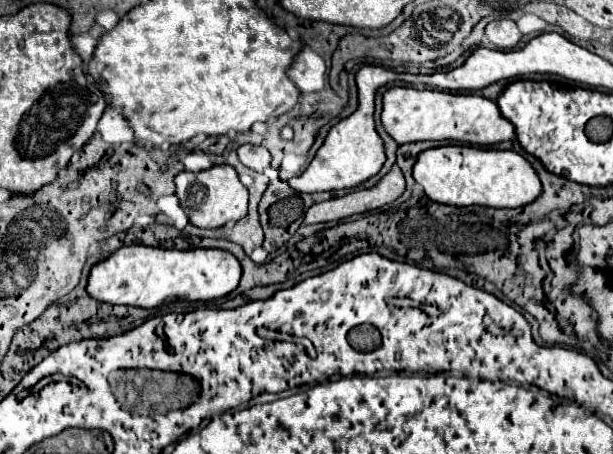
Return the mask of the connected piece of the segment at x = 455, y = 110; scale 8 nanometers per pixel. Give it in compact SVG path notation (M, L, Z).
M391 87L383 95L381 121L397 145L417 141L459 141L471 145L493 145L515 139L513 125L503 117L497 103L479 95L461 95L447 91Z

